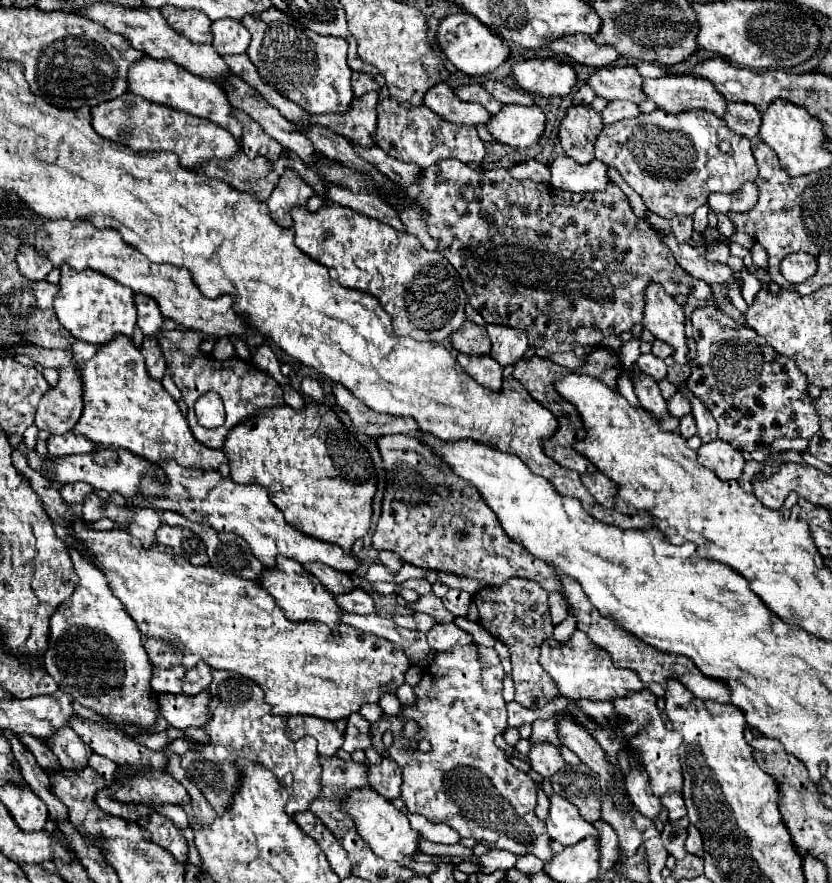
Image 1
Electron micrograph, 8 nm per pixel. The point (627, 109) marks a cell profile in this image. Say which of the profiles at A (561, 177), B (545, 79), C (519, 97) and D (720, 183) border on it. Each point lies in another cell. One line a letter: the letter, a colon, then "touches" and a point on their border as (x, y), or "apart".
A: apart
B: apart
C: apart
D: touches (622, 119)

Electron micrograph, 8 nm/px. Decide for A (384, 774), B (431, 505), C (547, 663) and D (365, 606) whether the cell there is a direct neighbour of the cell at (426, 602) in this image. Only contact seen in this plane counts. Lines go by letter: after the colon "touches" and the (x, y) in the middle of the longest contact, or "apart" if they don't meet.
A: apart
B: apart
C: apart
D: apart

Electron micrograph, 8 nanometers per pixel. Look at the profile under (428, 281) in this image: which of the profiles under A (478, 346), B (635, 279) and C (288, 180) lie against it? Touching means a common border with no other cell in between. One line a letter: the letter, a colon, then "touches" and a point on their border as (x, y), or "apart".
A: touches (457, 329)
B: touches (457, 272)
C: touches (291, 215)

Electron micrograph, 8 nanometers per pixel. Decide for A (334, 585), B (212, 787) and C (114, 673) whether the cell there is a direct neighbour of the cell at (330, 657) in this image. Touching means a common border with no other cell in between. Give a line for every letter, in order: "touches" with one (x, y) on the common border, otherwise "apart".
A: apart
B: touches (258, 685)
C: touches (111, 590)

